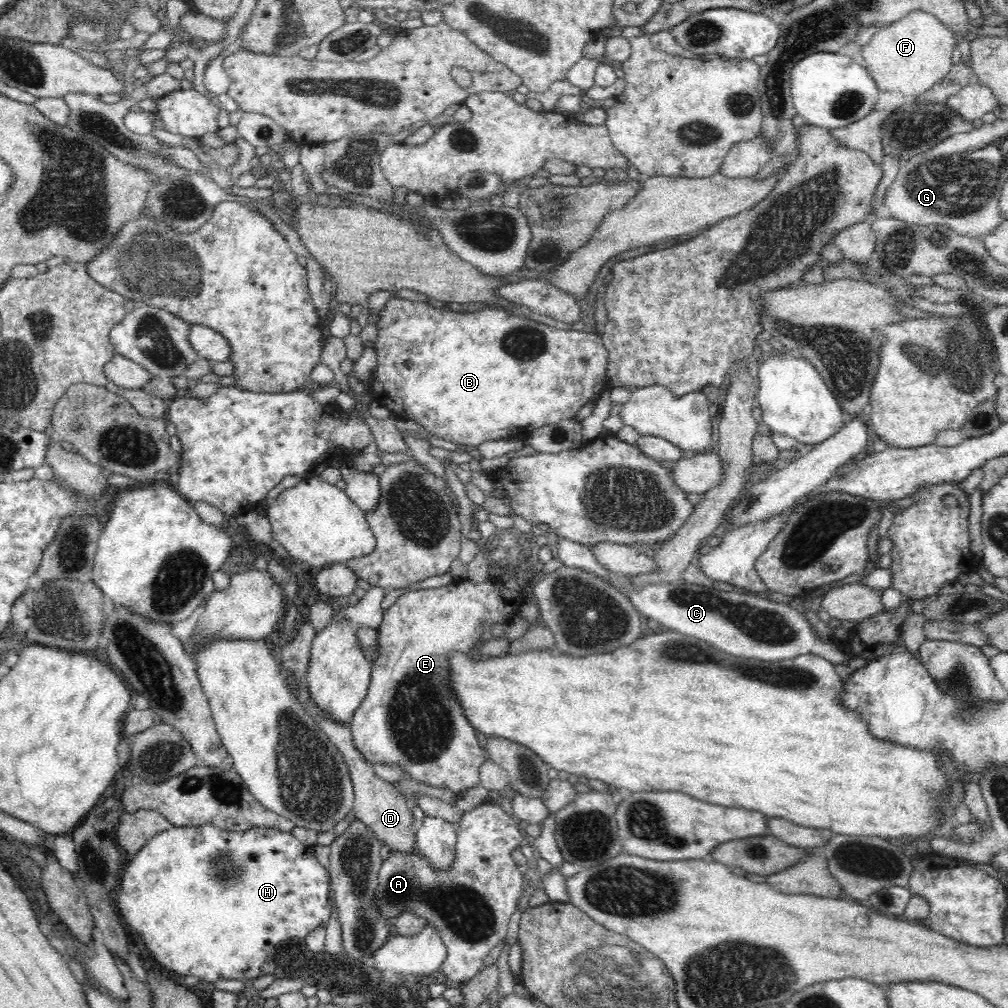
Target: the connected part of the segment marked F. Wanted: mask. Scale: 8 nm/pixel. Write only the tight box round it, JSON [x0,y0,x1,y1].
[860,11,958,98]

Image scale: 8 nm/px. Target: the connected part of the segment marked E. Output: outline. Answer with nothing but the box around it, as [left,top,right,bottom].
[349,577,527,795]

